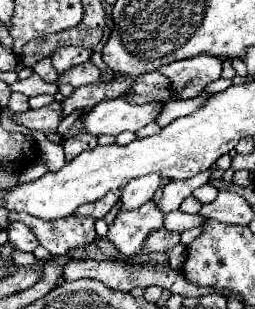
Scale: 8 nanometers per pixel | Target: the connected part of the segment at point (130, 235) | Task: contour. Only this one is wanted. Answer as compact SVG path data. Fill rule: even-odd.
M152 201L134 211L120 211L108 229L106 239L110 239L124 257L138 255L144 239L156 227L162 227L162 217L162 211L158 211Z

